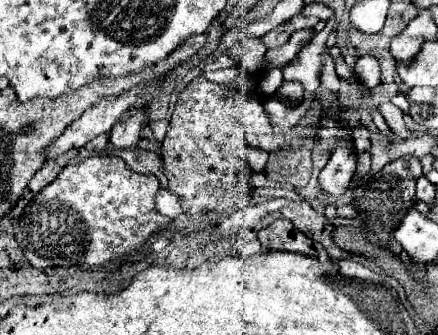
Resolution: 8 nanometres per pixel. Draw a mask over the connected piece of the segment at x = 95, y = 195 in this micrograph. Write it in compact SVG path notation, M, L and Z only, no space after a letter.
M92 156L76 164L68 164L52 184L48 184L22 212L20 216L20 232L16 240L28 258L46 260L44 268L96 268L114 258L134 252L144 244L144 240L170 222L168 216L162 216L156 210L154 194L160 188L156 176L144 176L134 172L122 158L118 156Z

